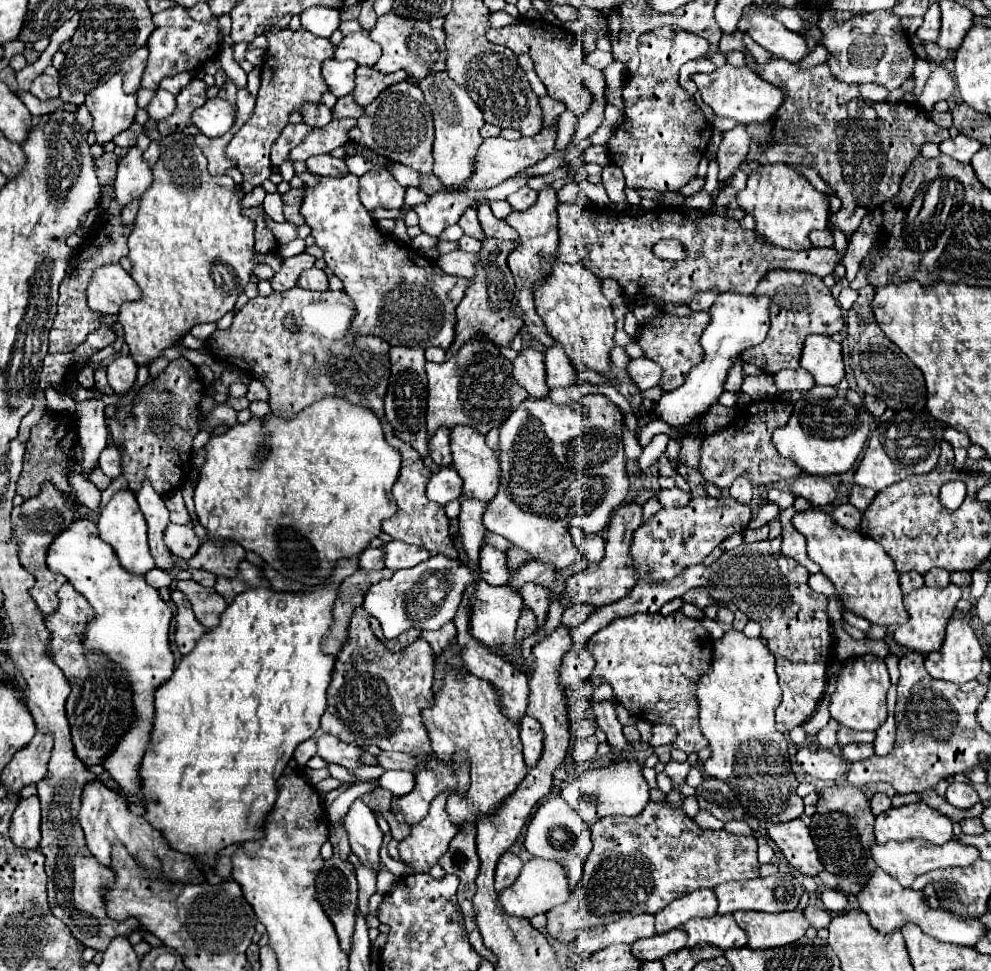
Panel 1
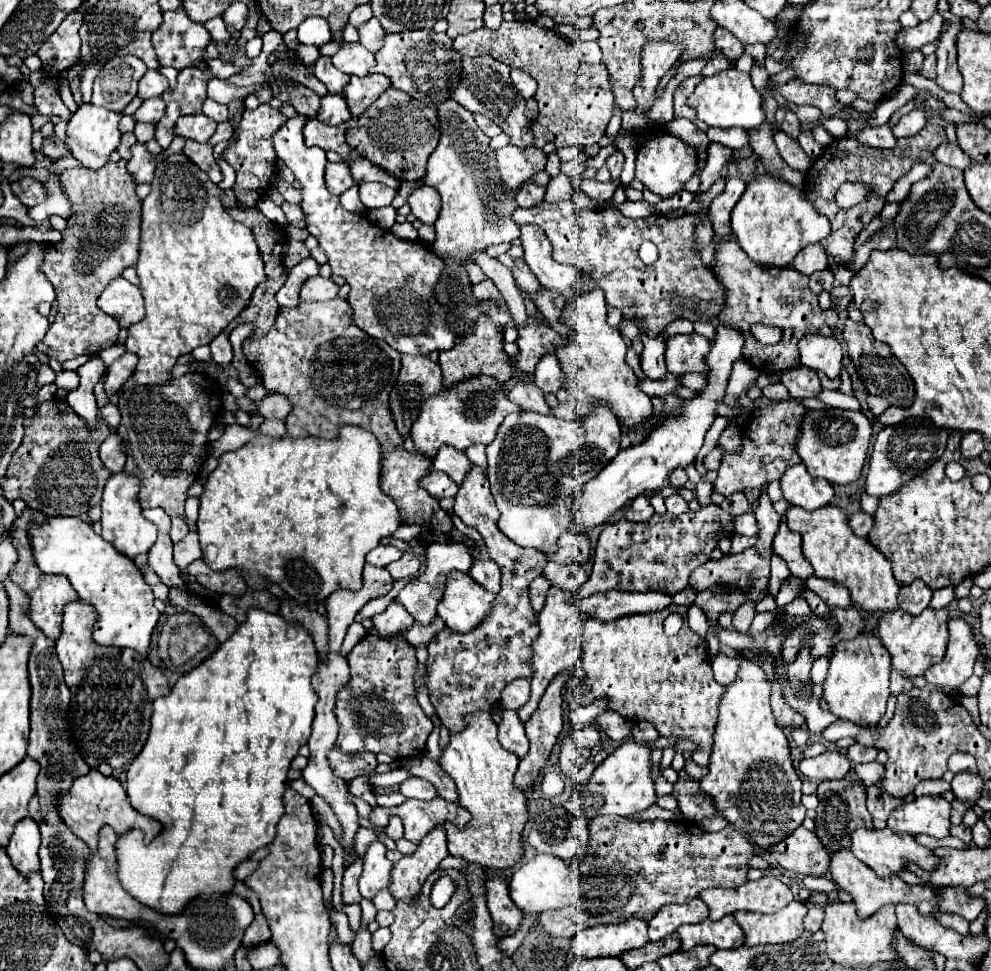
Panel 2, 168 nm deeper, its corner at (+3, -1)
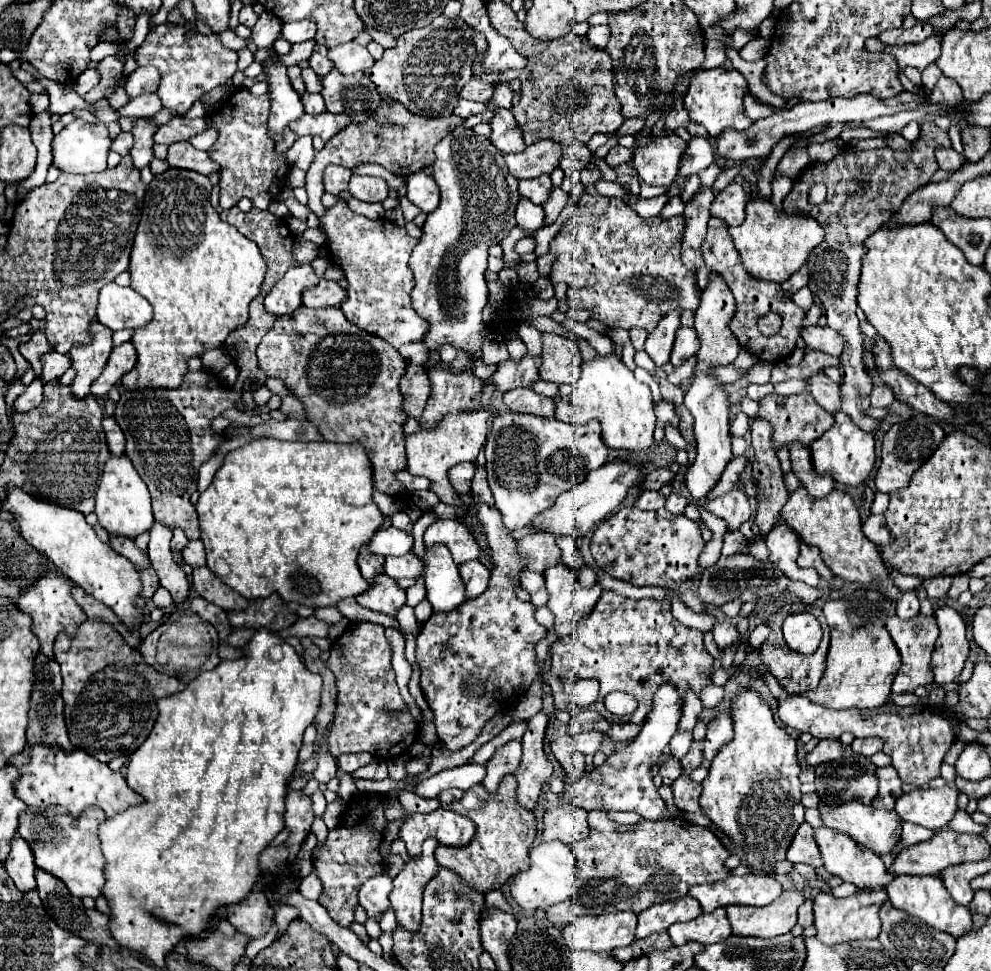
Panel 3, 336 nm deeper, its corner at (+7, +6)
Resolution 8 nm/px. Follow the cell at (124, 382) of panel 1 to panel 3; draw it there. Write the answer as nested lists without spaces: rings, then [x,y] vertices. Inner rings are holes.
[[[122,343],[120,347],[114,347],[100,377],[92,383],[90,393],[94,397],[104,397],[110,391],[110,387],[120,381],[124,373],[134,369],[134,365],[136,365],[136,349],[132,343]]]

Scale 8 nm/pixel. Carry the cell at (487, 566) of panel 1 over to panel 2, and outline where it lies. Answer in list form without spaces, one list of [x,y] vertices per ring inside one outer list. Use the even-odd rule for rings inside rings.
[[[476,560],[468,572],[480,586],[498,594],[500,590],[500,568],[494,560]]]

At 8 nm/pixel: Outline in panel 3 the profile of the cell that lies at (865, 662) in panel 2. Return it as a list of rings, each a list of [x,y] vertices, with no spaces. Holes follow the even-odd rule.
[[[880,583],[858,585],[854,591],[840,599],[824,603],[822,613],[830,625],[830,649],[826,655],[826,673],[812,693],[802,693],[820,705],[830,709],[870,709],[880,707],[888,701],[892,681],[900,669],[898,649],[894,649],[892,637],[888,635],[884,621],[896,613],[894,599],[880,591]]]

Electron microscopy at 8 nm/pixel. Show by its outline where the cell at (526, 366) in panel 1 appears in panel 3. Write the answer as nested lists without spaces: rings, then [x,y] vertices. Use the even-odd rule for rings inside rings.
[[[524,387],[504,393],[504,403],[510,411],[538,415],[538,417],[554,417],[554,409],[556,409],[554,399],[542,397],[532,389],[524,389]]]

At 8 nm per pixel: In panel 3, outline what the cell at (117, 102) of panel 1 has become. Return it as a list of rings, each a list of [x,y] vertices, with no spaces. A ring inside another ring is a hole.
[[[82,119],[66,125],[52,141],[52,165],[66,173],[88,175],[106,169],[112,139],[106,125],[90,125]]]

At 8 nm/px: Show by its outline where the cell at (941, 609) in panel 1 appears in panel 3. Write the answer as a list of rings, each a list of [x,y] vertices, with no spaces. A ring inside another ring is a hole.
[[[920,613],[920,617],[914,617],[914,619],[898,619],[896,615],[894,617],[888,617],[886,619],[886,629],[890,633],[890,637],[894,639],[894,645],[902,657],[902,665],[900,665],[900,671],[894,679],[894,685],[892,685],[892,693],[914,693],[916,687],[920,685],[928,685],[932,683],[932,673],[930,673],[930,657],[932,657],[932,651],[934,651],[934,641],[938,637],[938,627],[934,625],[934,617],[924,617]]]

